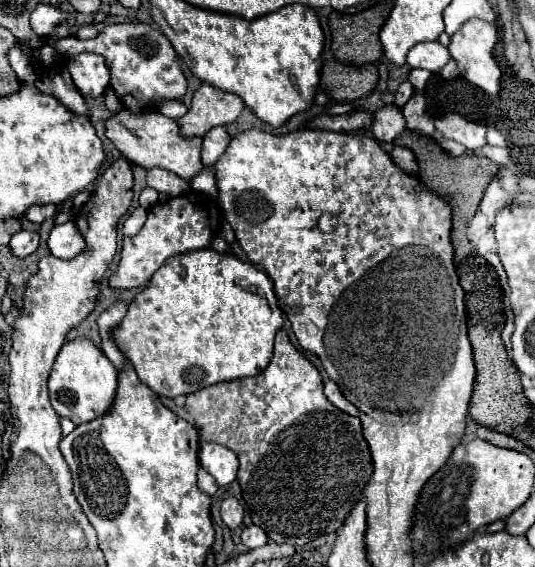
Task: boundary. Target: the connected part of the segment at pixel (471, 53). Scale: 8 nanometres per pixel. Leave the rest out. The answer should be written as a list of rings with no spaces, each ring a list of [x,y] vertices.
[[[471,19],[451,37],[451,45],[449,45],[449,53],[457,61],[461,75],[467,77],[473,85],[481,87],[485,93],[497,93],[499,91],[501,71],[499,71],[497,61],[493,57],[495,41],[497,41],[495,23],[487,23],[487,21],[481,21],[481,19]]]

